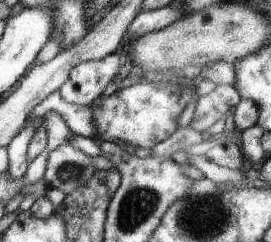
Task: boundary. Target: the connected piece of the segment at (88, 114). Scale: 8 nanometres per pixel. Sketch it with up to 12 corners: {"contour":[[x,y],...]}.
{"contour":[[50,92],[26,114],[20,130],[47,111],[60,115],[73,135],[94,141],[90,105],[66,103]]}

